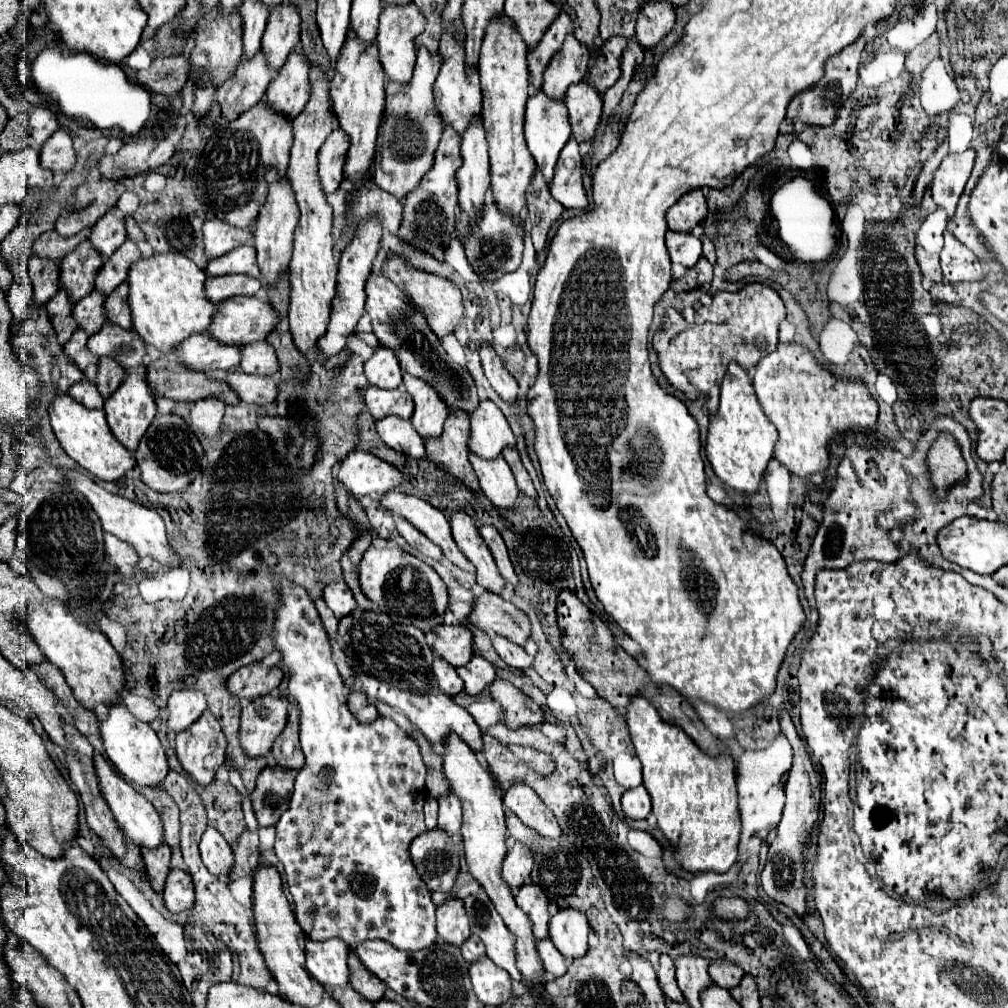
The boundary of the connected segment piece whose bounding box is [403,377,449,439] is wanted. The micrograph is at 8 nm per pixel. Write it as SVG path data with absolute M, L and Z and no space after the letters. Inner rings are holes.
M403 377L403 383L415 401L415 411L411 417L411 425L415 427L415 431L423 439L439 437L449 415L441 397L429 385L423 385L423 381L417 377Z

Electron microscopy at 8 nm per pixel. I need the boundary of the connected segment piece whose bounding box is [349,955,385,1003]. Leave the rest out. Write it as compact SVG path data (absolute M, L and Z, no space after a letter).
M349 955L349 971L351 971L349 983L361 997L365 997L371 1003L377 1003L383 999L385 983L379 981L373 973L369 973L355 955Z

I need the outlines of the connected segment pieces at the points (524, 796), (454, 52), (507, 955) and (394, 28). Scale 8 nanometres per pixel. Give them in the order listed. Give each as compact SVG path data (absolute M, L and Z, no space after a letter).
M517 783L517 785L513 785L511 791L505 793L503 801L505 801L505 807L515 811L515 815L527 827L535 829L545 839L559 839L561 827L555 821L555 815L551 813L551 809L547 809L543 805L543 801L537 797L537 793L533 789Z
M443 31L441 43L439 43L439 55L443 57L443 65L439 69L437 81L435 81L435 107L439 111L439 117L443 119L443 125L451 125L457 135L463 135L471 123L473 117L481 113L481 87L479 87L479 75L477 71L469 77L465 73L465 53L463 45L455 45L451 31Z
M485 891L477 895L469 895L463 899L465 911L471 923L471 933L477 935L483 945L487 947L487 957L501 969L505 969L511 979L521 981L521 973L515 967L515 949L513 949L513 935L505 927L503 919L495 911L491 899Z
M413 3L407 5L387 5L379 17L379 33L377 33L377 47L379 47L379 61L385 69L385 75L389 77L389 81L395 81L399 85L407 85L407 81L411 79L413 73L413 65L415 65L415 55L417 49L413 45L413 39L423 33L423 17L419 13L419 9Z

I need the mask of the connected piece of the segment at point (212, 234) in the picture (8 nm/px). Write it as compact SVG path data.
M209 219L203 225L203 237L205 237L205 257L207 261L217 259L235 247L243 245L253 235L251 229L235 229L219 219Z

